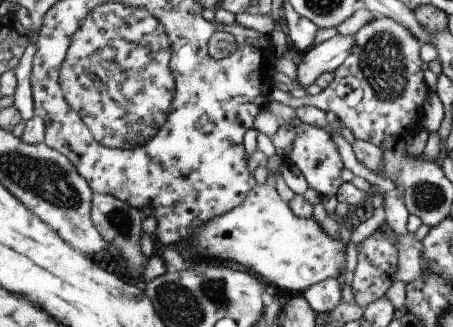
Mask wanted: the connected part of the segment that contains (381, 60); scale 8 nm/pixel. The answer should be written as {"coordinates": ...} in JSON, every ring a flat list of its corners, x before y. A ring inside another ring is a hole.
{"coordinates":[[376,16,369,20,352,35,352,46,343,63,333,71,332,81,326,88,311,99,305,99,305,105,315,105,317,109,334,113,354,139,360,139,380,147,382,139,393,136,395,139,409,138,413,125,421,118,423,103,429,89,423,80,419,57,419,42,407,29,392,19]]}

